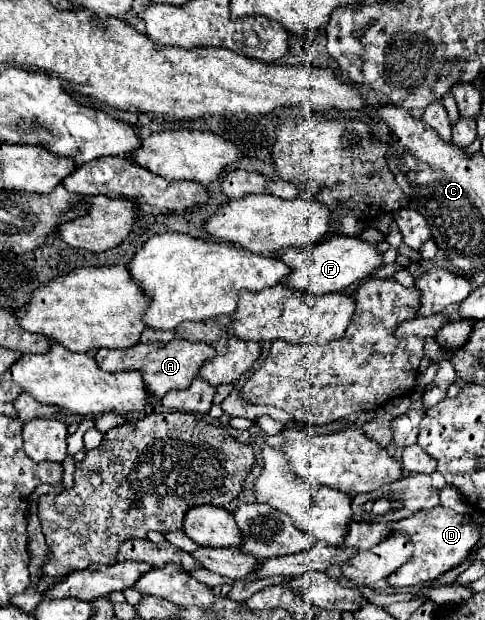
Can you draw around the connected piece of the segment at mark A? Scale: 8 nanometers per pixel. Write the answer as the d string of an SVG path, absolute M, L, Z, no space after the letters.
M174 338L172 342L164 344L164 346L156 346L156 344L138 344L138 346L130 346L126 350L104 350L100 348L94 356L94 360L98 362L98 366L106 372L121 372L126 370L140 370L144 376L144 384L146 384L146 392L152 400L162 400L170 390L176 388L188 388L190 382L194 380L194 376L198 374L198 368L212 358L216 352L212 346L204 344L204 342L188 342L188 340L178 340Z

